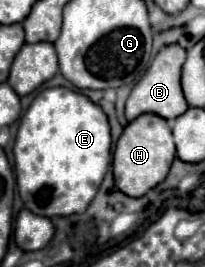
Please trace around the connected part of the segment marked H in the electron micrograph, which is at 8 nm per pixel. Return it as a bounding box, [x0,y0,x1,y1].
[112,113,176,197]

